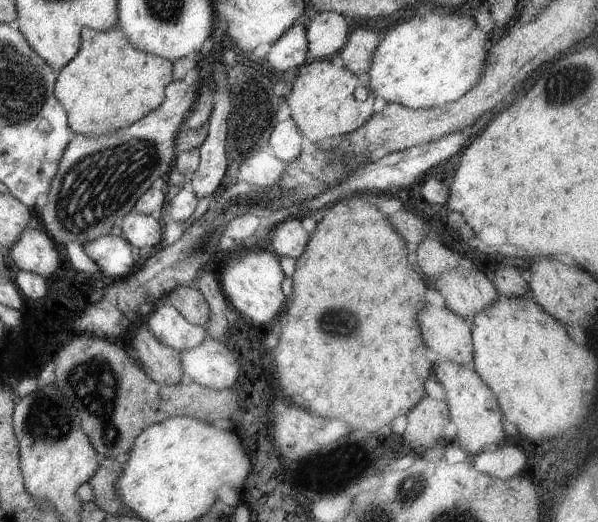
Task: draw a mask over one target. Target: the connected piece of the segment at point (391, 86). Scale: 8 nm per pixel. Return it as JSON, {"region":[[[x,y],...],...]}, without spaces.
{"region":[[[457,10],[439,16],[428,12],[414,16],[386,33],[374,52],[366,85],[387,103],[418,109],[434,109],[454,102],[477,83],[491,46],[491,37],[474,20],[458,16]]]}

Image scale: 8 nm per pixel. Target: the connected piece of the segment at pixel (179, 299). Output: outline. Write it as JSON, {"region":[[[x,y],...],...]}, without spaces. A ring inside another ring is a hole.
{"region":[[[180,285],[171,291],[167,290],[164,302],[174,306],[192,325],[204,326],[208,321],[208,304],[194,285]]]}

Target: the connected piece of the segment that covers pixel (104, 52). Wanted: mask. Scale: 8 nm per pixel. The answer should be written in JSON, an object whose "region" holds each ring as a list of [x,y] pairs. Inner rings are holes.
{"region":[[[119,26],[102,32],[86,27],[82,28],[78,54],[57,73],[55,95],[66,109],[69,126],[74,132],[102,136],[132,126],[156,110],[164,102],[164,89],[172,80],[175,80],[173,62],[136,50]]]}

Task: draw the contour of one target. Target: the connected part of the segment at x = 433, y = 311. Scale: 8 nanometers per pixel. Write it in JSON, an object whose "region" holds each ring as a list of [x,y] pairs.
{"region":[[[428,286],[426,288],[426,304],[418,312],[418,326],[420,326],[422,338],[428,344],[428,348],[436,350],[436,353],[441,355],[442,360],[473,368],[472,325],[473,322],[470,322],[468,318],[462,318],[462,316],[454,314],[446,306],[446,300],[434,287]]]}

